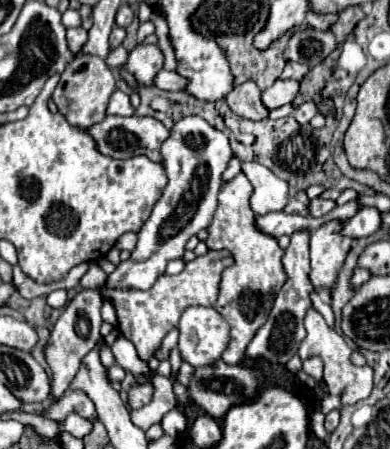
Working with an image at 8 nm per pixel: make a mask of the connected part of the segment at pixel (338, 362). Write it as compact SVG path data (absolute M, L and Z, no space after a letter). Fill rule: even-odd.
M314 308L308 310L308 316L304 320L304 326L306 326L306 338L302 340L300 344L300 350L298 350L298 356L302 360L308 360L312 356L318 356L322 358L324 362L324 382L330 390L338 390L340 388L340 398L342 398L342 404L356 404L364 398L370 396L372 392L372 368L366 366L366 368L360 368L360 366L354 366L350 362L350 356L352 356L352 350L350 346L344 342L342 336L338 336L322 318L322 314Z

